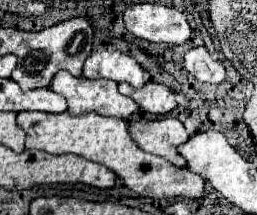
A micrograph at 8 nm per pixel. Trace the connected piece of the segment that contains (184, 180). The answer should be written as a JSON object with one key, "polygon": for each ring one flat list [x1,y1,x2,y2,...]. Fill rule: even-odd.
{"polygon":[[18,112,18,124,26,132,26,148,44,150,48,154,78,154,86,160,100,162,114,170,124,184,134,190,138,196,150,198,202,198,204,180,200,174,194,174,184,168,176,168,160,156,140,150,140,146,130,138,128,122,122,118,102,116,86,112,72,116,70,112,62,114,44,114,44,112]]}

